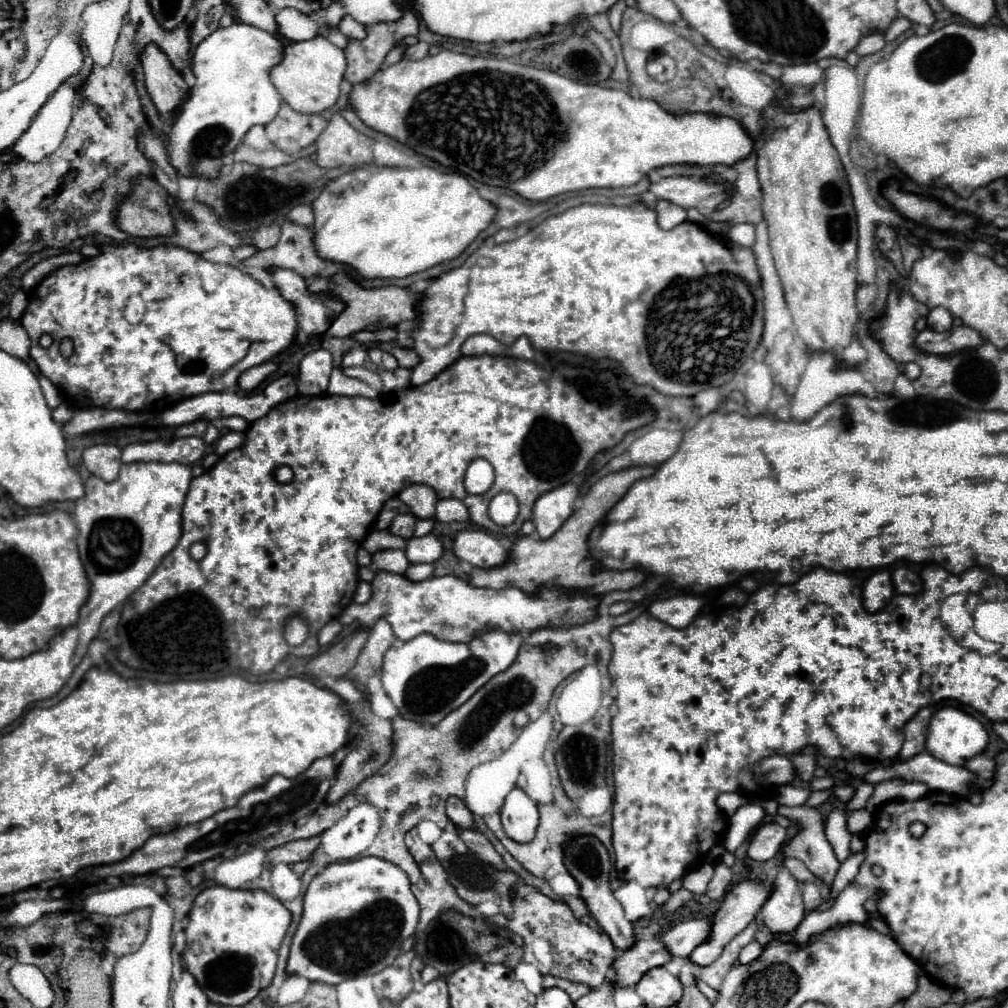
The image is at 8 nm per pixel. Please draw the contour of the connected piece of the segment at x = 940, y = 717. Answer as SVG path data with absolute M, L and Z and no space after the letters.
M944 707L930 719L926 735L926 751L940 761L946 761L950 765L964 765L968 759L980 755L986 743L988 743L988 733L982 727L982 723L956 707Z

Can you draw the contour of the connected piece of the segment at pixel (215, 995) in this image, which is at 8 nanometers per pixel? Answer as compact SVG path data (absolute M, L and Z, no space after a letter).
M224 885L206 887L190 911L186 949L182 953L184 965L212 1003L244 1005L272 983L278 947L290 921L292 913L266 891L244 891Z

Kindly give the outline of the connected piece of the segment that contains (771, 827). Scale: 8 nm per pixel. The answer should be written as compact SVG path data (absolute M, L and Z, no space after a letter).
M764 823L758 827L756 835L748 845L748 857L752 861L768 861L772 859L782 845L786 843L786 829L778 823Z

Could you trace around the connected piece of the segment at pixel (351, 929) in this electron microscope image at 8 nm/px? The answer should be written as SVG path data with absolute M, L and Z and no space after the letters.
M378 857L330 863L320 875L312 879L306 889L304 913L292 937L286 971L288 975L300 975L308 981L322 981L330 985L336 985L348 977L378 973L392 965L400 955L400 945L416 931L418 917L420 907L410 891L410 879L394 863Z

